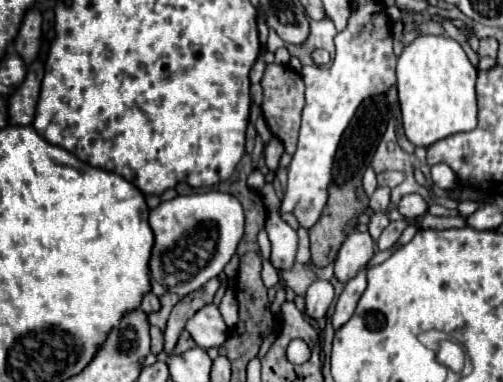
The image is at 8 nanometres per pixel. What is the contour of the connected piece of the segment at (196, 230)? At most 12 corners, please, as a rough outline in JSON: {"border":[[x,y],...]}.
{"border":[[217,190],[149,210],[149,274],[185,296],[219,276],[243,208]]}

